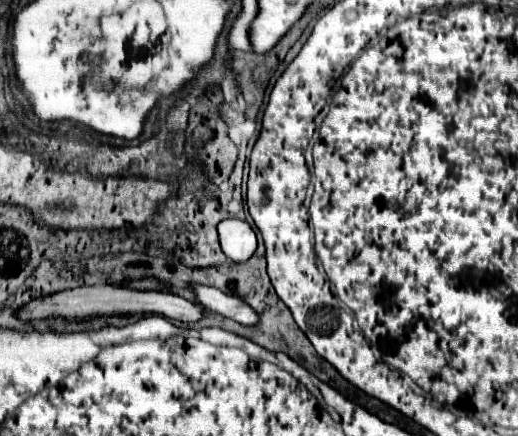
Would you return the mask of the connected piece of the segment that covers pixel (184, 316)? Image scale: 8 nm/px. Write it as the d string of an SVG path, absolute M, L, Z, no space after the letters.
M84 285L84 287L54 293L52 297L46 297L46 299L30 301L26 307L20 309L18 317L26 321L38 321L38 319L48 319L48 317L80 317L82 319L90 315L118 315L118 313L156 313L168 319L190 323L190 321L198 321L204 315L204 307L194 301L186 301L182 297L160 293L160 291L130 291L128 287L114 287L114 285L94 285L94 287Z

